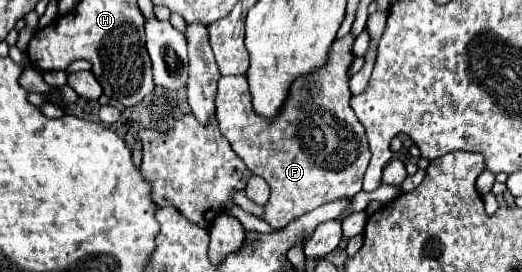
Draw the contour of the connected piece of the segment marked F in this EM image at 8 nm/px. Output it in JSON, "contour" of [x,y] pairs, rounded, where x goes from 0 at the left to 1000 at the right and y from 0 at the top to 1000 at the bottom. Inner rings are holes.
{"contour":[[[676,121],[638,151],[630,232],[623,232],[615,261],[600,261],[600,276],[561,298],[546,393],[531,438],[500,438],[500,423],[485,408],[469,276],[423,283],[420,298],[412,371],[420,474],[473,621],[515,673],[519,724],[515,746],[504,754],[504,813],[523,842],[546,835],[554,813],[626,739],[676,724],[692,702],[711,563],[699,474],[669,386],[676,349],[665,261],[680,217],[676,158]]]}

